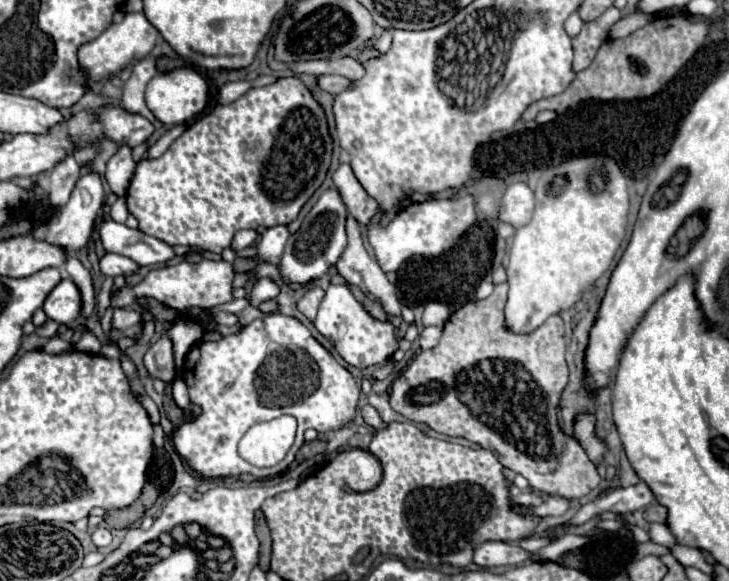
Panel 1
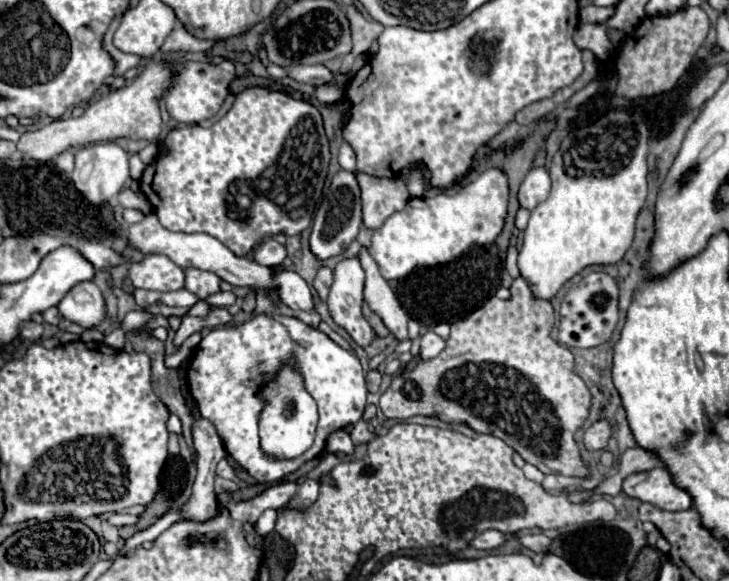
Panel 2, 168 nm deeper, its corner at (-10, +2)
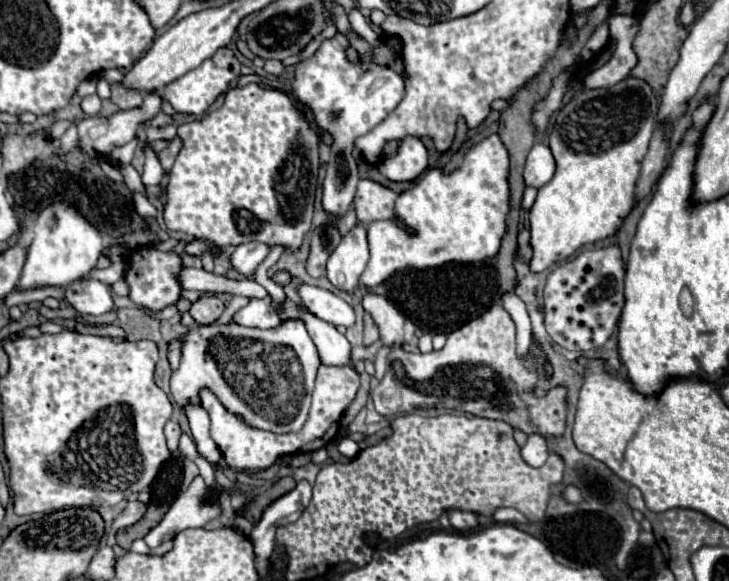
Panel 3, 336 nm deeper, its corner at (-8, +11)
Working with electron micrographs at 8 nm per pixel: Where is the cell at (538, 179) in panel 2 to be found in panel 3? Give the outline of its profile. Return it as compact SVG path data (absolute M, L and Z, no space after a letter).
M536 141L526 157L526 167L524 167L526 185L540 189L552 179L554 171L556 171L556 163L550 147L544 145L542 141Z

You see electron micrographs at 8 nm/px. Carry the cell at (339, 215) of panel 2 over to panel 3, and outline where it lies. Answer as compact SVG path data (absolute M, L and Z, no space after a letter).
M336 33L332 39L324 39L312 57L300 59L296 63L292 77L292 95L296 103L312 111L316 127L324 133L330 133L332 137L322 205L336 217L348 211L354 201L356 185L360 181L358 165L352 157L356 137L374 129L404 99L404 79L396 71L378 63L364 63L360 59L350 61L346 55L348 47L350 39L344 33Z

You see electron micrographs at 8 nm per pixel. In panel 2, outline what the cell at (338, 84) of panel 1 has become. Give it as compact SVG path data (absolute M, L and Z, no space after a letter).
M322 64L292 66L292 68L286 68L286 70L288 70L290 78L294 78L298 82L304 82L304 84L310 84L310 86L322 86L322 84L326 84L334 78L334 74Z

